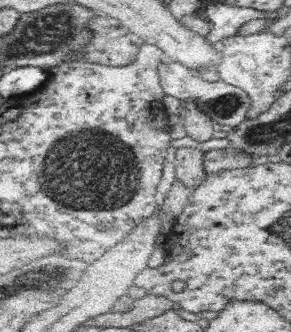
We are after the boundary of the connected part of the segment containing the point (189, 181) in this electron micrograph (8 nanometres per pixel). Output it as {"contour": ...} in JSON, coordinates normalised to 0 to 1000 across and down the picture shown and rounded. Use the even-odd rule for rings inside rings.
{"contour":[[[619,440],[601,449],[601,482],[608,536],[653,566],[680,563],[708,536],[698,512],[701,455],[677,446]]]}

